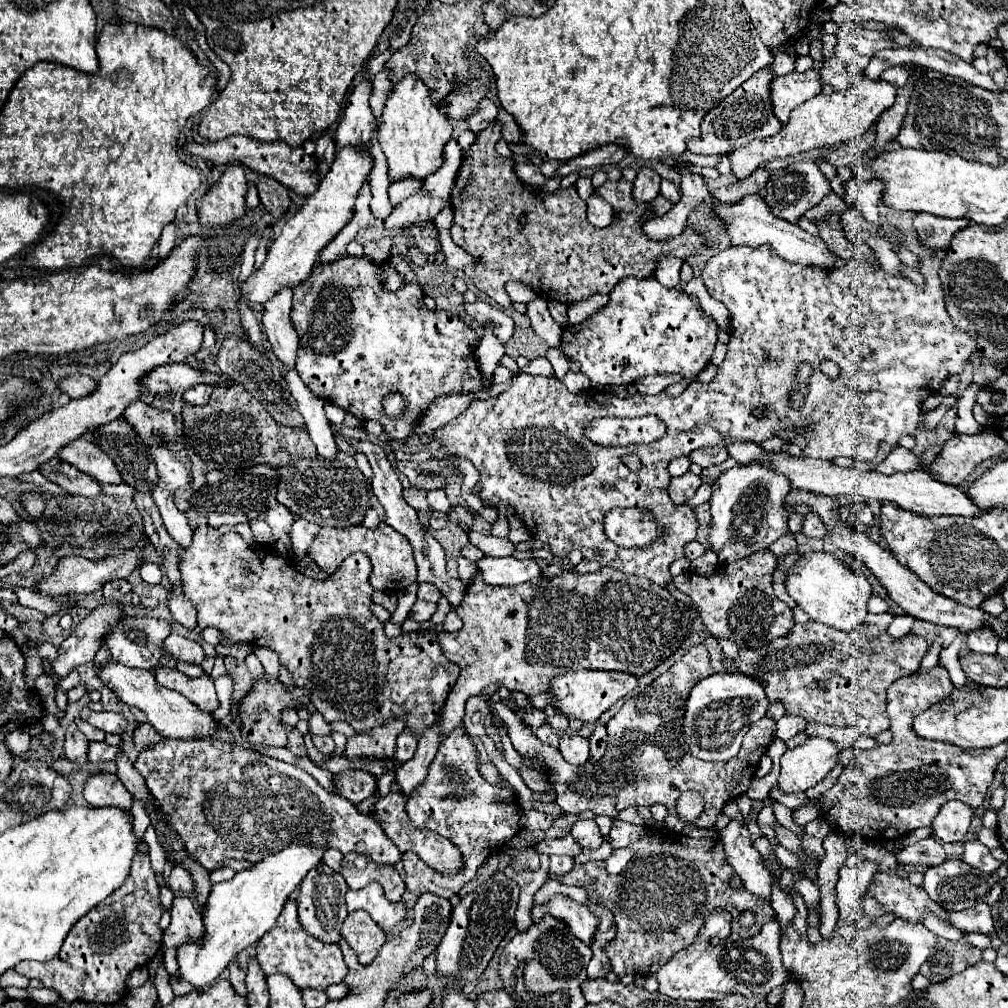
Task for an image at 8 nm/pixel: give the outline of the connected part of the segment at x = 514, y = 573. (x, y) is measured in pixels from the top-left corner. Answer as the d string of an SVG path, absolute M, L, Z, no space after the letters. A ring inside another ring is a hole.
M481 558L475 562L485 584L491 586L517 586L541 576L541 568L535 560L505 558Z

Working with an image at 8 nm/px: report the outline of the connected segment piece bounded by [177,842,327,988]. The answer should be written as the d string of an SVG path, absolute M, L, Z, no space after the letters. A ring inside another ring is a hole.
M293 842L281 852L269 854L251 868L237 872L231 880L213 884L207 906L203 908L205 938L201 944L181 946L177 950L179 978L187 980L195 988L209 986L227 968L235 954L253 946L275 922L287 902L289 894L295 892L309 870L323 864L327 846L313 846L309 842Z

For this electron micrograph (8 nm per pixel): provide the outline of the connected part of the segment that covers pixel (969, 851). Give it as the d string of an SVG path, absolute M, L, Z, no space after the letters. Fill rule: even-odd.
M971 840L965 844L965 852L963 852L963 860L973 866L973 868L979 868L987 874L993 874L1001 864L991 856L989 848L983 846L979 840Z

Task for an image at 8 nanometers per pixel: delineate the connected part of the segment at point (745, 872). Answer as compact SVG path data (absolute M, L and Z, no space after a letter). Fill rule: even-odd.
M731 820L727 828L719 832L719 840L725 850L727 864L743 880L747 892L757 894L763 900L771 900L773 878L765 870L761 854L749 840L749 830L739 820Z

